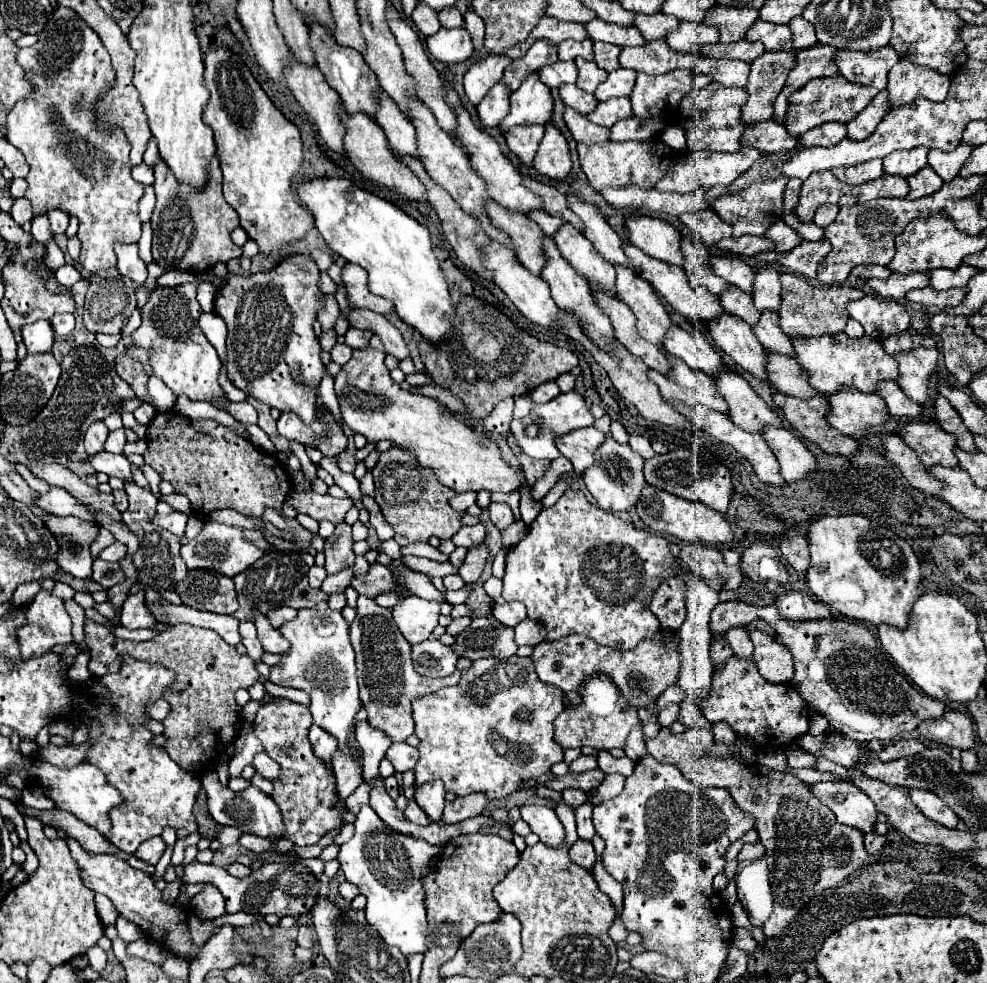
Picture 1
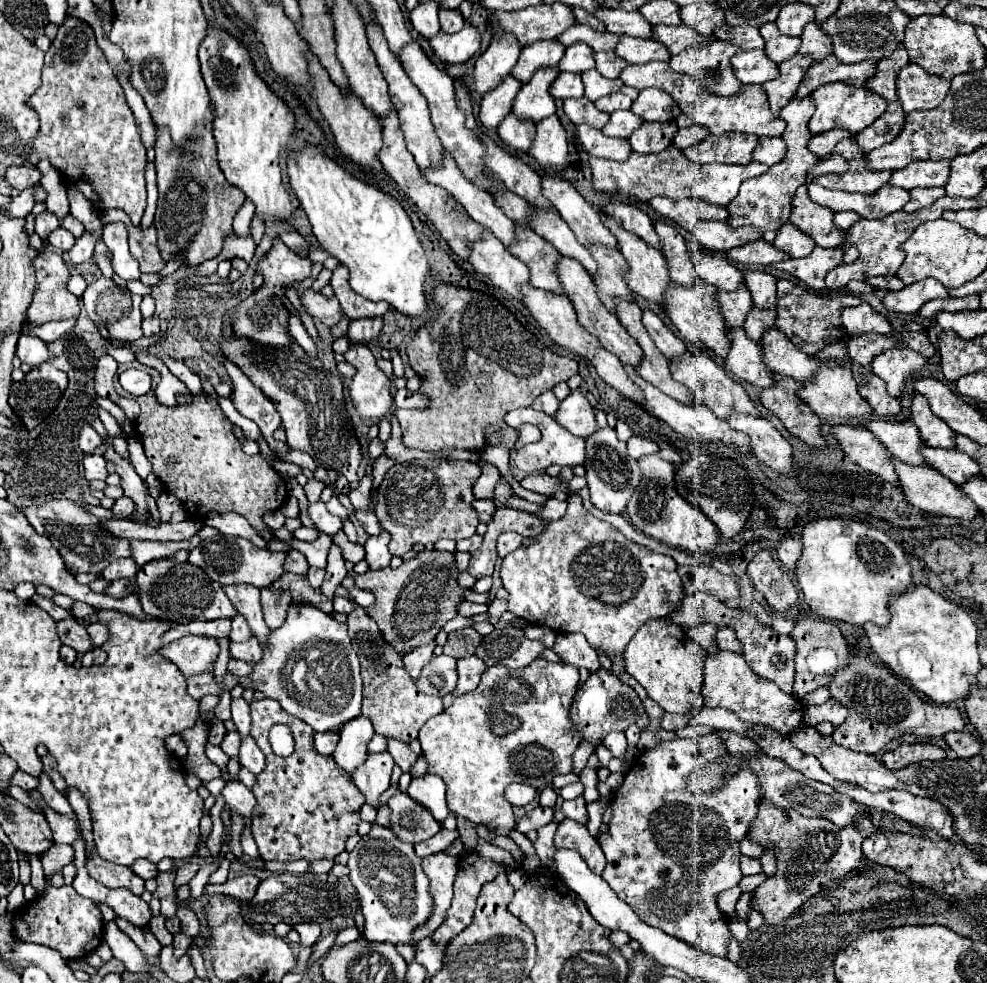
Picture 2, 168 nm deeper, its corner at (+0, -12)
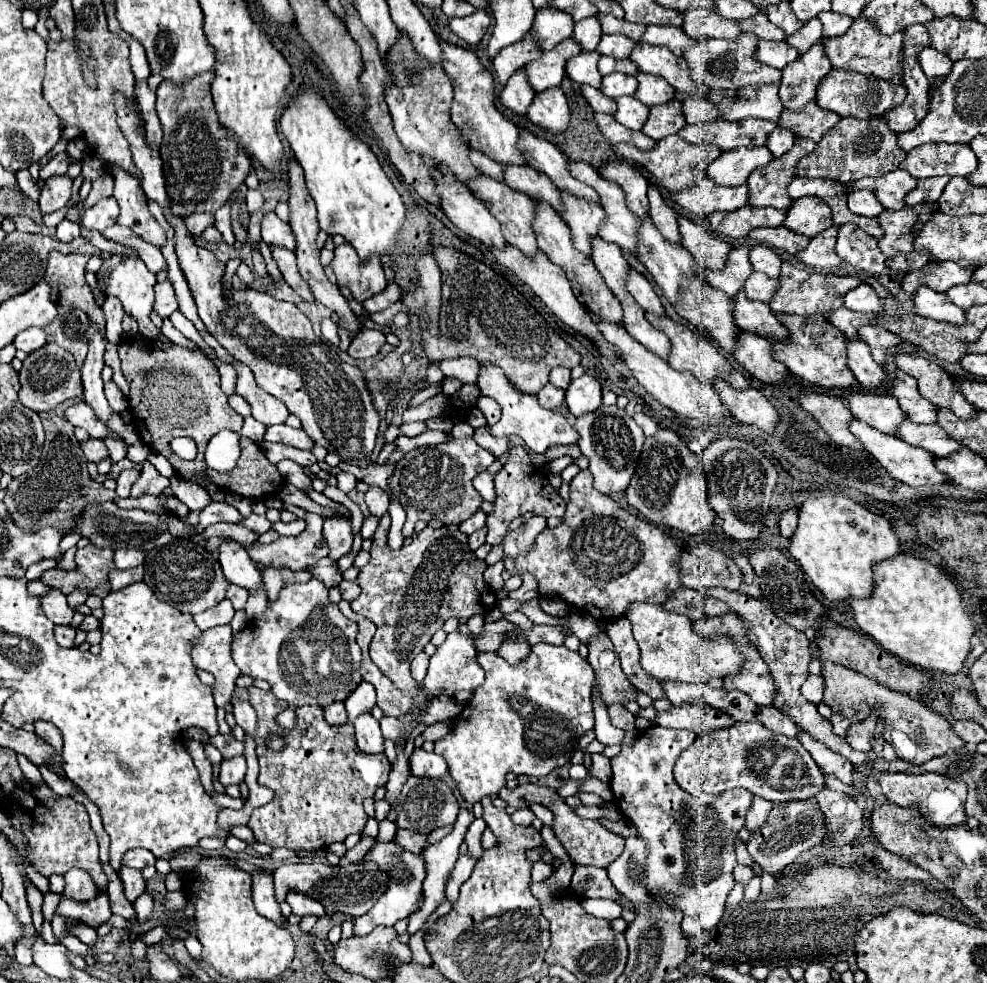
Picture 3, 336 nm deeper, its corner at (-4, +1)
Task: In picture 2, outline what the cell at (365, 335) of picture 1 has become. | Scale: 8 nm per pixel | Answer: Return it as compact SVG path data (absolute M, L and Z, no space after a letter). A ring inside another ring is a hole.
M355 319L349 323L349 341L351 343L369 343L381 333L381 319Z

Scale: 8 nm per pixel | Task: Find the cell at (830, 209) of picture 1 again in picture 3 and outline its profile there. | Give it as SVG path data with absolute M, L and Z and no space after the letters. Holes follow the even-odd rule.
M851 190L849 192L849 210L859 216L877 216L885 208L879 204L871 190Z

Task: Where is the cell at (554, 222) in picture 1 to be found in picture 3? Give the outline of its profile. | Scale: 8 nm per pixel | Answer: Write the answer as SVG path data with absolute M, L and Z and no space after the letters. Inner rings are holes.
M469 150L469 158L471 158L473 166L475 166L481 174L487 174L487 176L491 176L491 178L495 178L495 180L503 180L503 168L501 168L501 164L497 164L495 160L487 158L487 156L481 154L479 150Z

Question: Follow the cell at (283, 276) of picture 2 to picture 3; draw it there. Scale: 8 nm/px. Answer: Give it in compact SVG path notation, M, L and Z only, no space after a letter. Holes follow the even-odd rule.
M267 212L263 216L261 236L267 244L281 244L289 250L295 250L295 236L291 232L291 226L287 222L279 220L279 216L275 212Z

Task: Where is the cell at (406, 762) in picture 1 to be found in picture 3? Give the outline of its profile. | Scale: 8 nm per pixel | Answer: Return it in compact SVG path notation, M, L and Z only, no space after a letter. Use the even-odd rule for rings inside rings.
M383 716L379 722L381 722L381 730L383 730L383 736L385 736L385 738L397 740L397 738L403 734L401 722L399 722L397 718L393 718L393 716Z

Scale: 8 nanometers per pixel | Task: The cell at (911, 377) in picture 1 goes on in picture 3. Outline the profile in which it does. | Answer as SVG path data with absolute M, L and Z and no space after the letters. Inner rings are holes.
M867 324L867 326L859 326L857 328L859 338L863 338L869 348L871 348L871 356L877 364L883 364L887 358L889 348L895 348L901 344L901 338L889 330L885 330L883 326L877 324Z

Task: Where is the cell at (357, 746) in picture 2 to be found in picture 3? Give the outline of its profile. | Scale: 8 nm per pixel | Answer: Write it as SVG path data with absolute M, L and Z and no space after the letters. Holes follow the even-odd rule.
M361 682L357 690L349 694L349 698L345 700L345 706L349 712L349 724L353 724L353 718L357 718L357 714L363 714L365 710L371 710L375 706L373 686L369 686L369 682Z

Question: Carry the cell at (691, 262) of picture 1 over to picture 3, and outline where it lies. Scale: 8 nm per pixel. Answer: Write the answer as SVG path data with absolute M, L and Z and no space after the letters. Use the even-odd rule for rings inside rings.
M649 186L649 214L655 222L655 226L661 230L661 234L673 242L679 244L679 224L677 224L677 214L673 212L671 206L667 206L667 202L663 200L661 192L657 186Z

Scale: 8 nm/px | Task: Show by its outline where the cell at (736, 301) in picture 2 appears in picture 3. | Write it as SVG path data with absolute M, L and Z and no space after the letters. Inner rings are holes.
M747 244L733 248L721 270L705 270L707 282L713 288L723 290L729 296L735 296L739 290L743 290L745 280L753 272L753 268L749 264L749 258L747 258L747 252L749 252Z

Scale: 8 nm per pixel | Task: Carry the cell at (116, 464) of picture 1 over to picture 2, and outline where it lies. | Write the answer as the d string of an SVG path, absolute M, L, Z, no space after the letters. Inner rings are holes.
M87 455L85 461L85 477L87 481L93 481L93 479L107 479L107 467L105 467L105 457L103 455Z

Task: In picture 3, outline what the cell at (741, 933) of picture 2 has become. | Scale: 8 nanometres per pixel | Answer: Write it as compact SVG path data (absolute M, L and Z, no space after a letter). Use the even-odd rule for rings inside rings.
M755 874L755 876L749 880L747 888L745 888L745 898L747 898L747 900L757 900L759 894L761 894L761 878Z

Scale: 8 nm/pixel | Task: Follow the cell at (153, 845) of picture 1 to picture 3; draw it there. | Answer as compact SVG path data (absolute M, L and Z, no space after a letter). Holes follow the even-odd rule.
M141 848L127 850L125 856L123 856L123 860L121 860L121 864L129 866L129 868L137 868L137 870L141 870L141 868L145 868L149 864L153 866L155 862L157 862L157 858L153 854L149 854L149 850L141 850Z

